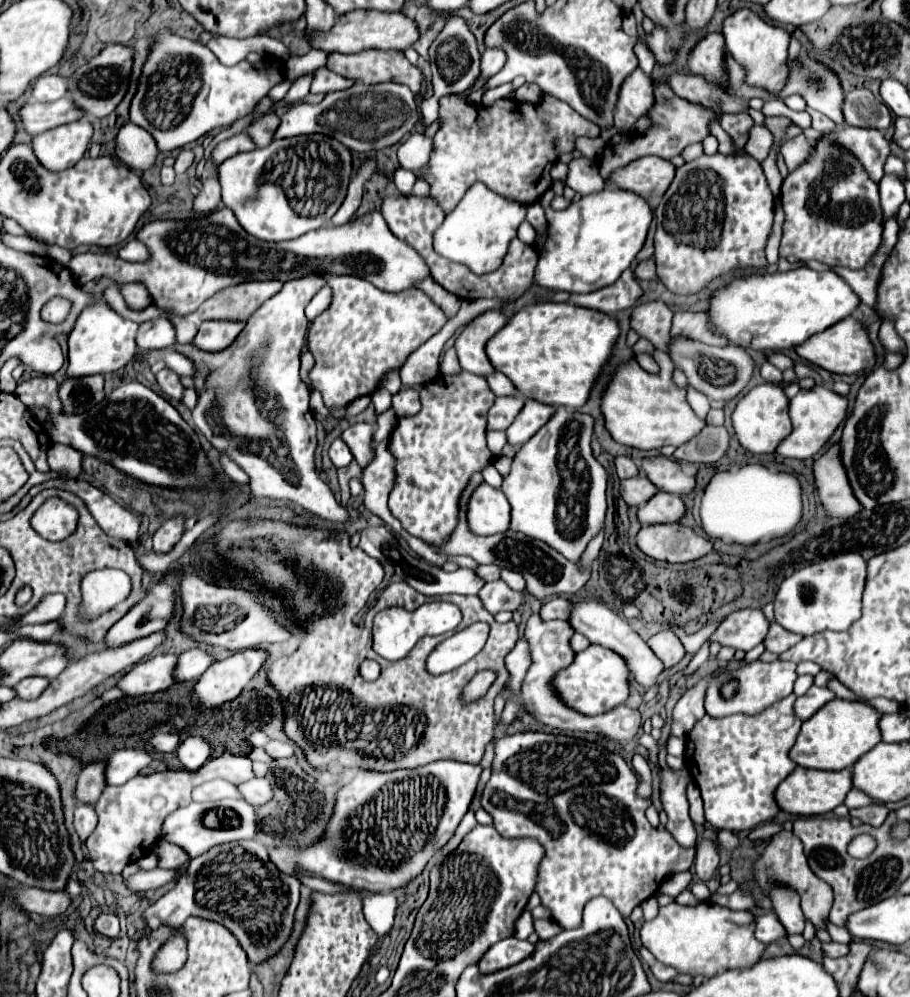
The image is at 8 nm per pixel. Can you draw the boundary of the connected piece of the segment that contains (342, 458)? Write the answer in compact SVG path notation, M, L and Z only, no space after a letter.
M335 439L335 441L331 443L329 457L331 457L331 461L333 461L335 467L347 467L347 465L353 461L353 455L351 455L349 447L347 447L345 441L341 441L341 439Z

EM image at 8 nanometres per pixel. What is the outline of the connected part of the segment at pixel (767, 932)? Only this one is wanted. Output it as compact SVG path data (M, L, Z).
M771 911L755 919L755 937L757 937L761 943L777 941L777 939L783 937L783 935L785 935L785 929L783 929L783 925L777 921L777 917L773 917Z

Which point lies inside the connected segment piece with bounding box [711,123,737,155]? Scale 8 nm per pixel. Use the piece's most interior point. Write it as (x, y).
(726, 145)

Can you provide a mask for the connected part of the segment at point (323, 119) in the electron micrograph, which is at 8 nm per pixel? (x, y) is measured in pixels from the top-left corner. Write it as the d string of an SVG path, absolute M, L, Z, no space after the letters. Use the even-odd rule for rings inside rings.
M355 83L349 89L333 91L323 97L321 103L295 103L283 115L275 131L275 139L325 133L347 145L355 153L369 153L387 149L393 145L393 137L407 137L413 131L413 123L419 123L417 99L409 87L399 83L365 85Z

